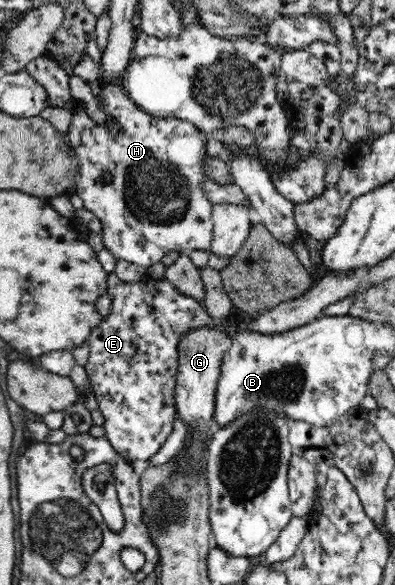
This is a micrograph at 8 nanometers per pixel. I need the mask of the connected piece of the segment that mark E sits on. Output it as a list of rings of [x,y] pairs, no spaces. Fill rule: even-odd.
[[[109,273],[109,279],[107,280],[107,292],[106,294],[111,299],[111,312],[107,316],[102,317],[102,322],[94,328],[91,332],[91,336],[87,338],[86,343],[89,346],[90,353],[88,361],[85,363],[85,370],[88,374],[89,382],[92,386],[92,392],[98,402],[98,409],[104,416],[104,423],[102,427],[105,429],[105,437],[113,445],[115,452],[118,452],[121,456],[127,458],[130,462],[134,460],[146,460],[149,462],[150,458],[161,450],[161,447],[165,444],[167,437],[173,432],[173,428],[180,424],[179,416],[175,404],[175,386],[177,380],[177,368],[179,368],[179,354],[178,347],[180,339],[186,334],[187,330],[193,330],[193,328],[210,328],[211,330],[219,330],[220,320],[212,317],[207,310],[201,306],[199,301],[195,299],[187,298],[187,295],[181,295],[166,278],[155,280],[149,279],[141,280],[141,282],[122,282],[114,273]]]

